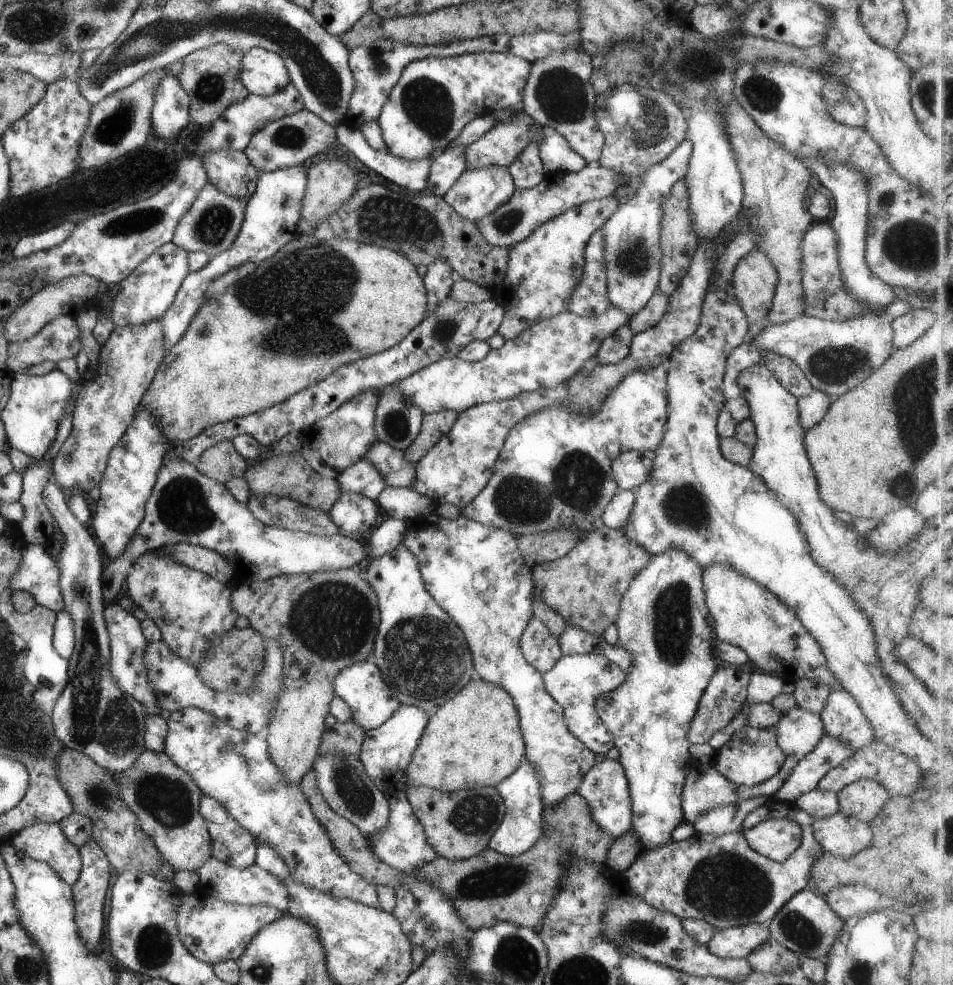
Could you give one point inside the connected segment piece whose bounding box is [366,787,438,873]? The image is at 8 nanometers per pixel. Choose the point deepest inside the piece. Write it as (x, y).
(403, 845)

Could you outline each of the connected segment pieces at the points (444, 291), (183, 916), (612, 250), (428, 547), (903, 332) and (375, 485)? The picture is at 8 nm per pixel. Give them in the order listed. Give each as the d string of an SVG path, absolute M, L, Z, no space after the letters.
M437 259L427 266L427 273L423 278L427 290L427 316L433 313L443 298L449 296L454 278L456 274L447 260Z
M194 892L181 895L177 927L183 946L198 960L215 965L228 959L236 961L260 930L284 914L265 904L239 905L208 896L201 897L198 892Z
M684 139L662 162L651 166L642 175L642 185L630 196L618 200L619 207L601 228L605 234L605 269L611 304L629 317L642 310L658 292L661 273L661 202L680 179L684 179L693 153L693 142Z
M434 512L406 523L402 544L417 558L425 589L462 629L473 656L473 670L482 680L501 686L514 699L525 742L524 760L535 766L544 808L562 802L577 792L584 775L596 764L596 754L568 730L562 705L546 690L543 673L530 666L521 651L522 633L533 617L533 576L518 548L517 537L507 530L466 517L450 520Z
M912 309L891 322L894 336L893 346L899 349L912 344L937 321L937 314L928 309Z
M364 457L344 469L336 480L342 492L361 494L373 501L387 485L375 464Z

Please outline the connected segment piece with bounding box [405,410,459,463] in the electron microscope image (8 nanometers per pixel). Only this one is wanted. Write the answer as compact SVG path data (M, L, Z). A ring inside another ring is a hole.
M443 410L437 413L425 413L421 429L412 444L405 450L406 458L418 462L448 431L459 417L457 412Z

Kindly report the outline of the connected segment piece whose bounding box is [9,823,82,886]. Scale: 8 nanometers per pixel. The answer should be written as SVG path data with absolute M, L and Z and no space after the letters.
M36 823L12 836L9 844L31 859L48 863L50 868L70 886L78 880L82 868L79 848L64 836L58 823Z

